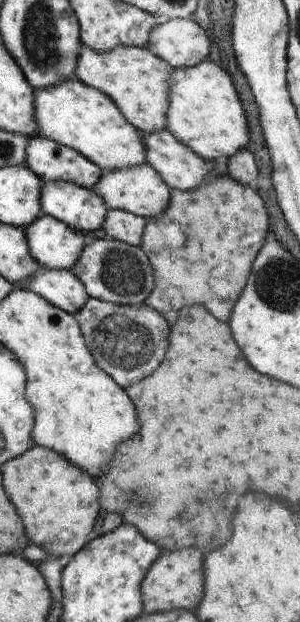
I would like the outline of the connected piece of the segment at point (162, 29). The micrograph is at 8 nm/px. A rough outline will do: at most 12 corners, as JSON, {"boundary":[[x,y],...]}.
{"boundary":[[190,18],[156,26],[146,48],[173,69],[198,65],[211,52]]}

